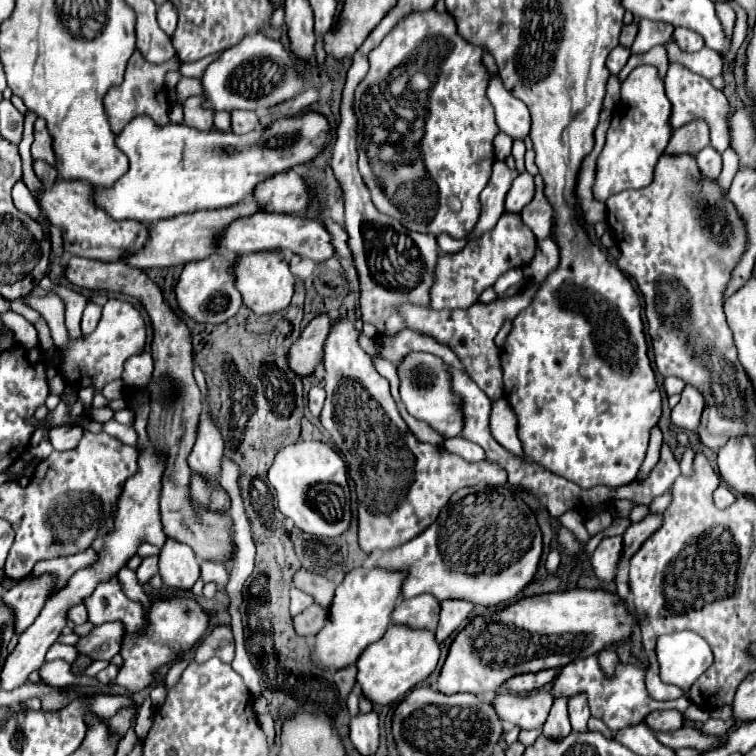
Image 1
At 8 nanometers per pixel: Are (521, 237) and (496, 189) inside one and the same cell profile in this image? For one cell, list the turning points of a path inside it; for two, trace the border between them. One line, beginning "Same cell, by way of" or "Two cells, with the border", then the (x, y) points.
Two cells, with the border (468, 240), (480, 239), (480, 236), (491, 232), (492, 228), (495, 228), (495, 225), (499, 222), (500, 216), (505, 212)

